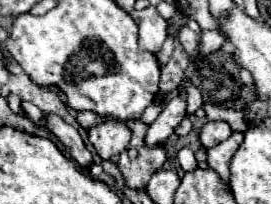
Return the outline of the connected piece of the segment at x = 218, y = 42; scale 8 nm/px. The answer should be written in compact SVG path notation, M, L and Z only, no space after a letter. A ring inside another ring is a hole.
M221 30L203 32L203 38L201 38L201 54L215 52L215 50L219 50L225 42L227 42L227 36L225 36Z

